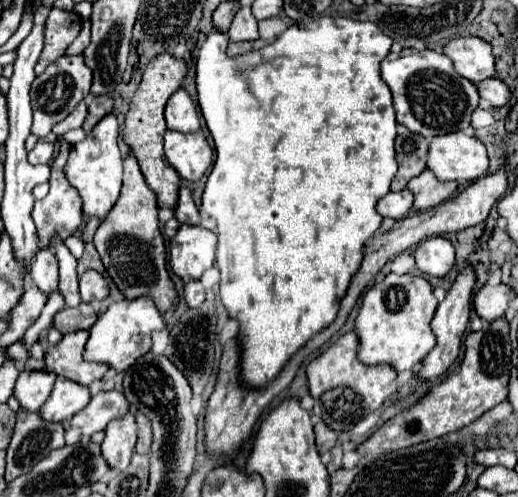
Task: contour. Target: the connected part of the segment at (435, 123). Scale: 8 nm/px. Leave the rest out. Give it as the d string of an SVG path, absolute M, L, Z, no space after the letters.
M413 48L389 52L381 62L381 76L393 92L397 122L407 126L411 132L433 138L453 130L465 130L471 124L471 114L479 104L479 92L473 82L453 70L453 64L445 54L435 50L419 52Z

